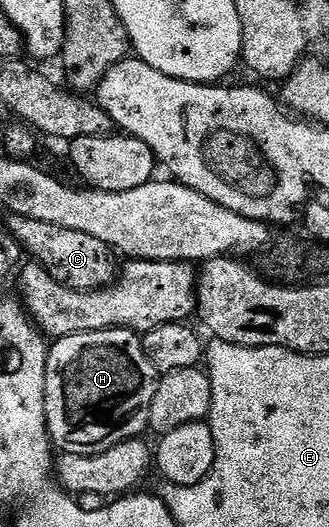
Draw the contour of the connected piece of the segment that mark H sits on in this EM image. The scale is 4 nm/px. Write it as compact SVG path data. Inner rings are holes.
M98 330L54 339L47 352L45 368L45 412L47 433L56 451L77 456L97 456L122 442L140 437L151 421L153 396L160 373L145 356L143 339L134 330Z

